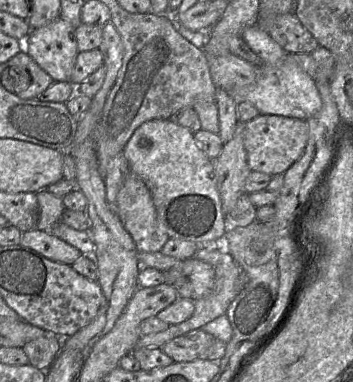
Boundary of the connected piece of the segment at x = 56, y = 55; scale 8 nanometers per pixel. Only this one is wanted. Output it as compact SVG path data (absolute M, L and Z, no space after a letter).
M60 16L43 27L31 30L24 40L23 51L54 81L71 82L79 53L76 26Z

